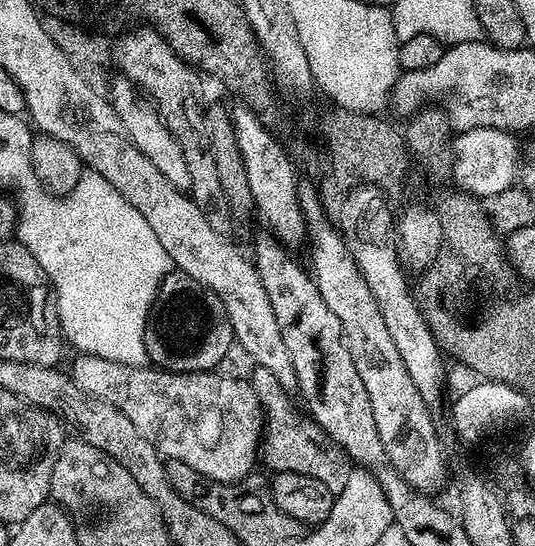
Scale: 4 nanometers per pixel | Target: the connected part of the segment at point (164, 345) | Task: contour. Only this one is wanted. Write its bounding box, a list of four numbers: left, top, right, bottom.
[145,271,235,373]

